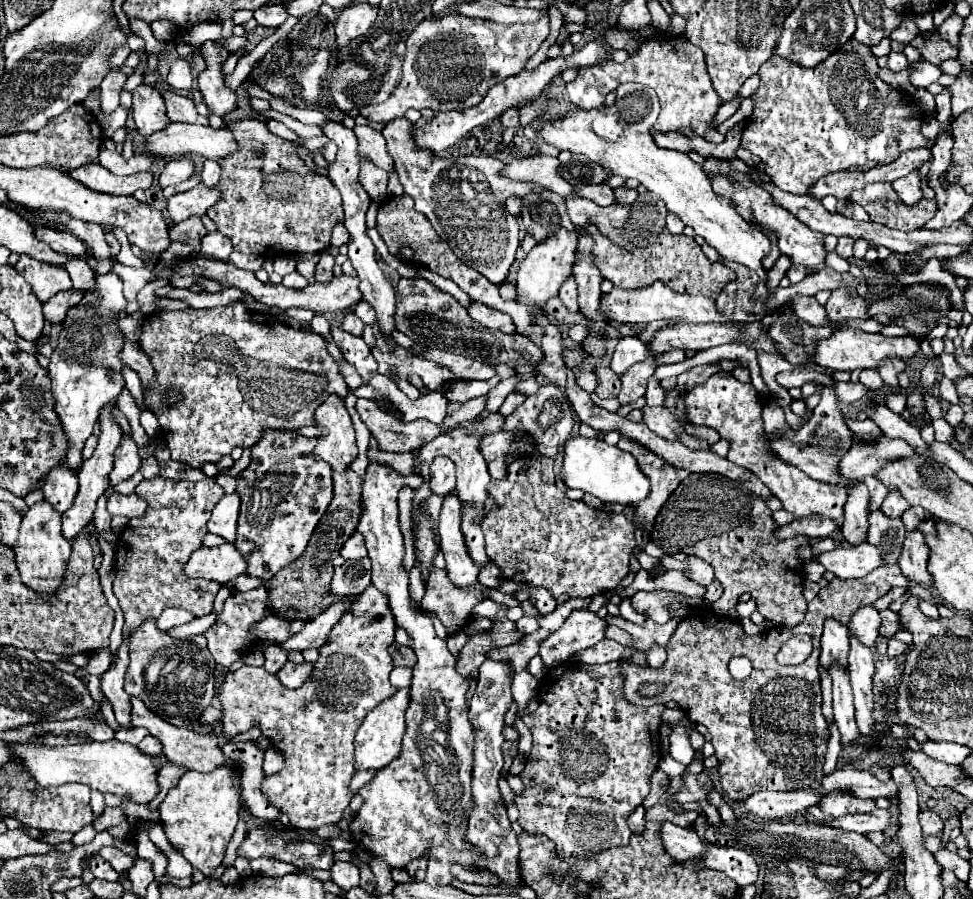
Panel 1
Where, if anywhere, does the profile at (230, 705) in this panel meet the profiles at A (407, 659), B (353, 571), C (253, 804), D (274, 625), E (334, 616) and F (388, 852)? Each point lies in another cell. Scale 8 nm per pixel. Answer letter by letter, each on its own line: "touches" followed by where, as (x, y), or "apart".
A: touches (390, 654)
B: touches (362, 591)
C: touches (266, 795)
D: apart
E: touches (337, 623)
F: touches (386, 602)

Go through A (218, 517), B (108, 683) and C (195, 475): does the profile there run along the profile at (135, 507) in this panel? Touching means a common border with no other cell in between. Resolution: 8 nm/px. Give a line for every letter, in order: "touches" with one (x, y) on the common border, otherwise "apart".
A: apart
B: touches (146, 505)
C: apart

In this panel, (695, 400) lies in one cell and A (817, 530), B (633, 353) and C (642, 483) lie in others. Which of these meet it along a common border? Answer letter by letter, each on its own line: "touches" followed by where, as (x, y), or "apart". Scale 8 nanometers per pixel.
A: touches (819, 515)
B: apart
C: apart

